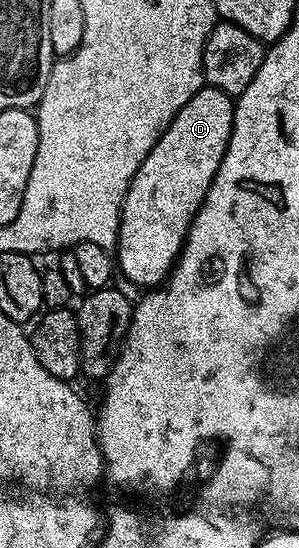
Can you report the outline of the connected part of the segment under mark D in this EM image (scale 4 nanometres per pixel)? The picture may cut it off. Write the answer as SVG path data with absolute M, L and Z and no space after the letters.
M205 84L197 94L190 96L154 148L150 148L146 160L142 160L124 197L120 240L114 251L119 273L137 288L155 288L171 274L190 224L220 170L233 124L233 95Z

